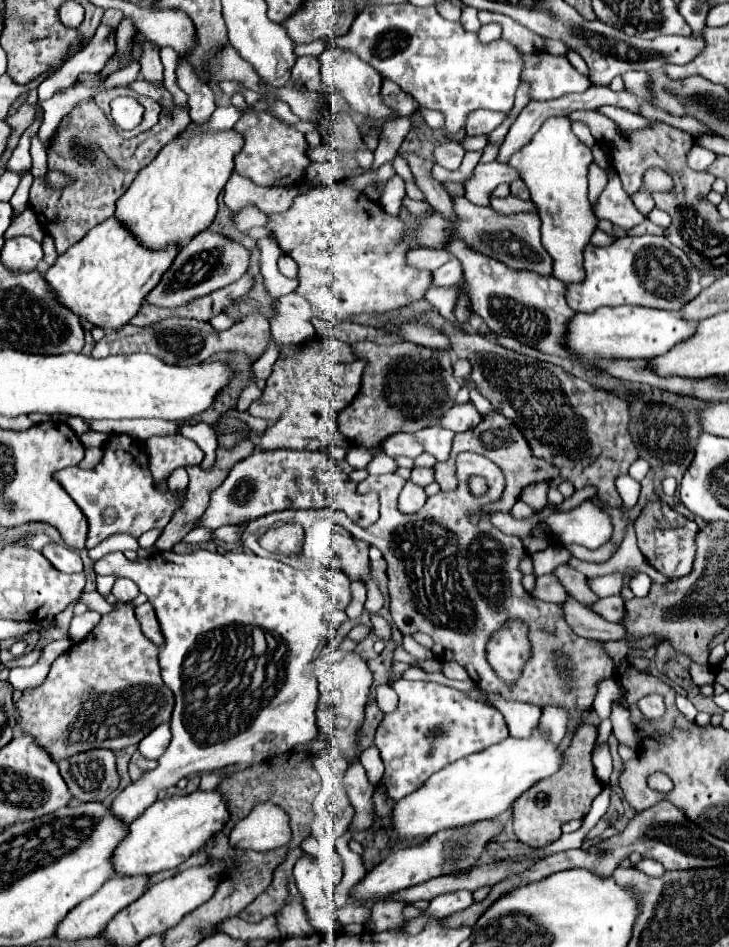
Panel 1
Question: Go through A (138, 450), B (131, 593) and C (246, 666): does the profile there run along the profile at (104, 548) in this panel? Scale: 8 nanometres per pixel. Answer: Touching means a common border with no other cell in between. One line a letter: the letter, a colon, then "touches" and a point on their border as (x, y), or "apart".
A: touches (113, 535)
B: apart
C: touches (109, 553)

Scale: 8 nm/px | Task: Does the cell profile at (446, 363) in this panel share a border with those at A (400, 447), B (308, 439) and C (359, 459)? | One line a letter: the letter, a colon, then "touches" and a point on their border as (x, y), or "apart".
A: touches (394, 434)
B: touches (351, 401)
C: touches (362, 447)

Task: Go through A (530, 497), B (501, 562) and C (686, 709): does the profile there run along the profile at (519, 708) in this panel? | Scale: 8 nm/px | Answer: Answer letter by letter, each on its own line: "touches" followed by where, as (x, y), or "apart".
A: apart
B: touches (513, 700)
C: apart

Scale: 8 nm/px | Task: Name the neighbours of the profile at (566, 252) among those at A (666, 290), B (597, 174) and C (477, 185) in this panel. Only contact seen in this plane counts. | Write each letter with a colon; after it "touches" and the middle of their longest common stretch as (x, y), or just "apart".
A: touches (583, 267)
B: touches (587, 187)
C: touches (515, 169)

